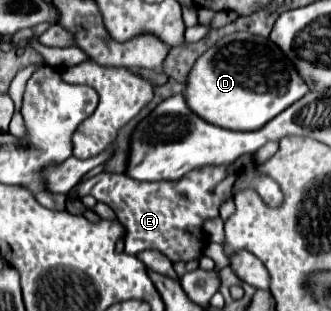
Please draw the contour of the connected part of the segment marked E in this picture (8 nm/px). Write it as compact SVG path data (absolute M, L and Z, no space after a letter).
M254 156L238 158L234 166L206 166L206 170L192 170L186 178L178 182L138 182L126 174L102 172L94 178L80 182L72 192L82 198L92 194L98 202L108 204L118 220L126 228L126 252L138 254L142 250L154 248L166 254L172 262L200 258L200 250L206 244L206 234L202 222L218 216L220 204L234 196L242 188L256 188L260 198L270 206L278 208L284 202L280 186L266 176L258 176Z

